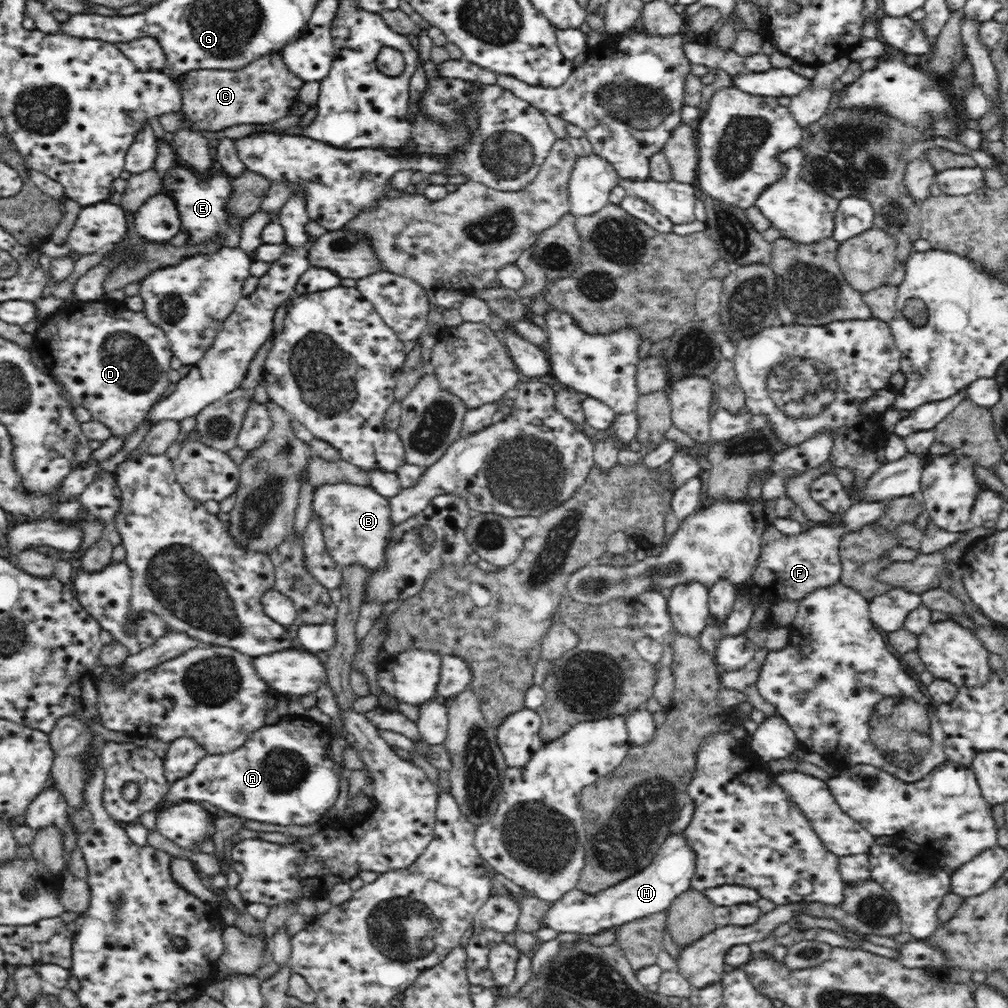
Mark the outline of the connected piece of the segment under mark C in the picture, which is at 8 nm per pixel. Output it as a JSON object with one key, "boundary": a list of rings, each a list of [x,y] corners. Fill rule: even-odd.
{"boundary":[[[266,53],[242,68],[188,71],[180,80],[181,111],[200,132],[219,132],[240,124],[272,124],[289,115],[303,80],[285,66],[280,53]]]}

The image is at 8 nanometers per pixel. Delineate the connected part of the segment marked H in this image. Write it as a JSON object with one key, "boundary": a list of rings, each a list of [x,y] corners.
{"boundary":[[[684,831],[670,833],[657,851],[650,865],[615,886],[600,890],[595,895],[578,888],[567,892],[544,914],[542,927],[550,927],[559,933],[594,935],[648,915],[666,912],[672,901],[690,888],[696,872],[697,854],[688,844]]]}

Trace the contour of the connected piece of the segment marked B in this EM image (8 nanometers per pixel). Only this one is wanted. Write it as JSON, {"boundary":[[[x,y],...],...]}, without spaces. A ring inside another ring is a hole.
{"boundary":[[[336,483],[316,486],[312,496],[312,516],[319,516],[322,534],[329,555],[335,563],[344,567],[348,564],[363,566],[369,574],[384,567],[387,560],[386,546],[391,540],[392,514],[388,498],[370,486]]]}

